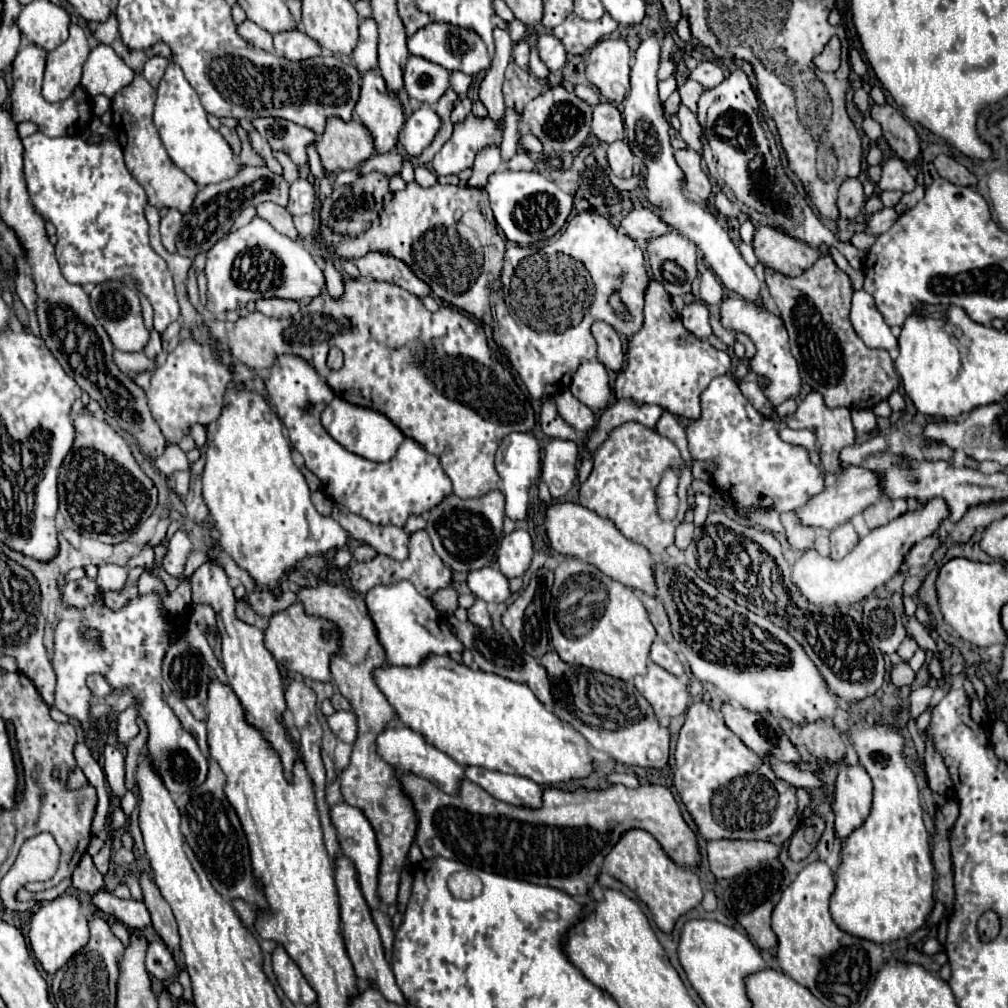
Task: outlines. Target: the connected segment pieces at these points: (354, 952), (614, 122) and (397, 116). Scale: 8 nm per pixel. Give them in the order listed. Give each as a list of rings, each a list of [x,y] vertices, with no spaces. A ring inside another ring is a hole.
[[[340,856],[336,860],[336,886],[338,886],[338,896],[340,896],[340,914],[342,914],[342,934],[344,934],[344,942],[346,942],[346,950],[348,956],[352,960],[354,972],[362,982],[368,982],[370,986],[374,986],[376,990],[380,990],[380,994],[394,1004],[404,1006],[406,998],[400,992],[400,988],[394,982],[394,974],[392,968],[388,964],[388,960],[384,958],[384,950],[382,950],[382,942],[380,942],[380,934],[376,924],[372,922],[370,916],[370,908],[360,892],[358,880],[356,880],[356,872],[350,864],[350,860],[346,856]]]
[[[610,102],[598,104],[594,108],[594,122],[592,122],[592,136],[596,136],[600,142],[612,144],[624,138],[624,122],[616,106]]]
[[[376,68],[364,72],[356,106],[358,118],[370,130],[374,142],[382,142],[382,152],[394,150],[404,126],[404,112],[396,98],[386,96],[384,80]]]

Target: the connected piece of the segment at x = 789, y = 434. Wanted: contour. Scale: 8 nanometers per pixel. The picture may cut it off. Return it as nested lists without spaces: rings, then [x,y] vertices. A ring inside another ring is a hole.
[[[780,424],[780,436],[786,440],[786,442],[792,442],[792,444],[802,444],[806,450],[808,450],[809,456],[812,456],[812,460],[816,464],[820,464],[820,458],[815,450],[815,435],[809,430],[792,430],[788,428],[786,424]]]

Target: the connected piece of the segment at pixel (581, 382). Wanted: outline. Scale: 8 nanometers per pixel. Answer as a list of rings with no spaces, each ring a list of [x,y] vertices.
[[[598,360],[580,364],[576,374],[572,376],[570,392],[590,410],[602,410],[604,396],[610,396],[606,368]]]

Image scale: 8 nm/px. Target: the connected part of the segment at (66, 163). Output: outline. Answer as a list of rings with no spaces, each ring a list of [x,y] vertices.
[[[36,132],[22,140],[24,144],[24,174],[32,204],[38,214],[56,226],[56,258],[62,274],[72,284],[122,280],[126,284],[140,284],[140,290],[148,296],[154,308],[154,328],[162,334],[166,326],[180,318],[180,308],[174,292],[172,274],[166,262],[148,244],[148,222],[144,208],[148,204],[146,192],[140,182],[128,172],[122,148],[114,138],[104,138],[102,142],[84,142],[80,136],[58,136],[50,138]]]

